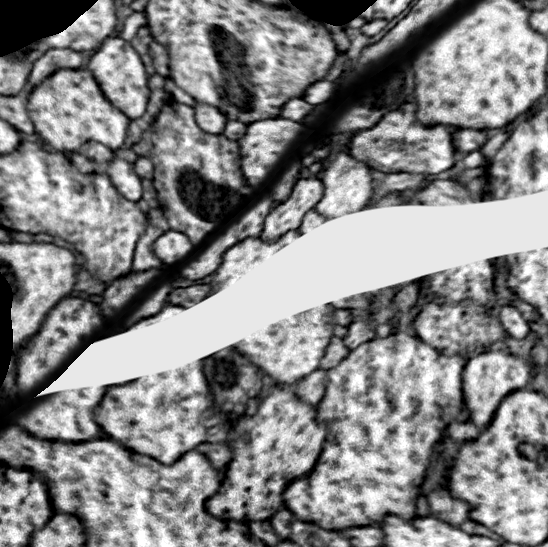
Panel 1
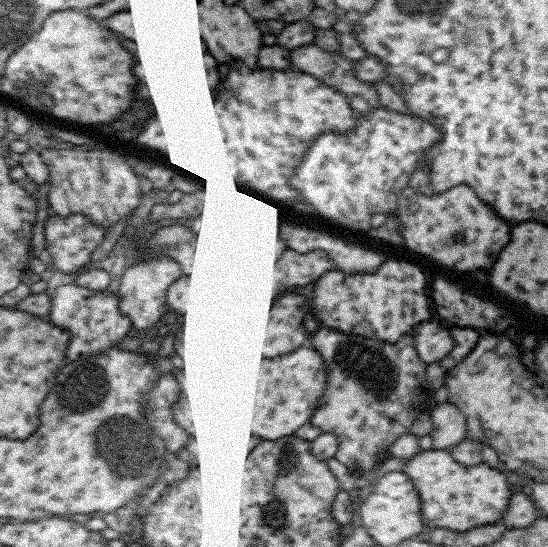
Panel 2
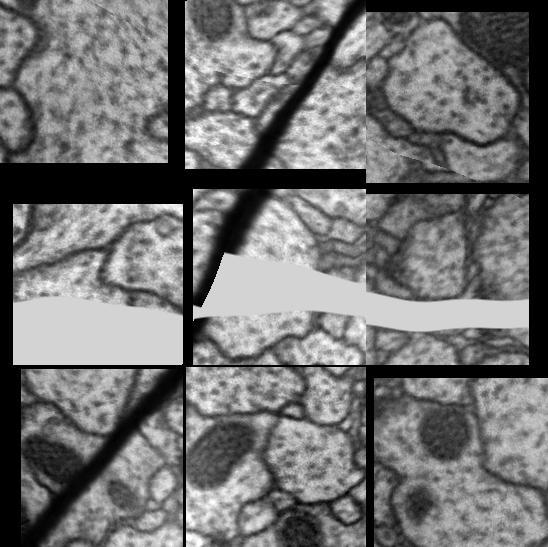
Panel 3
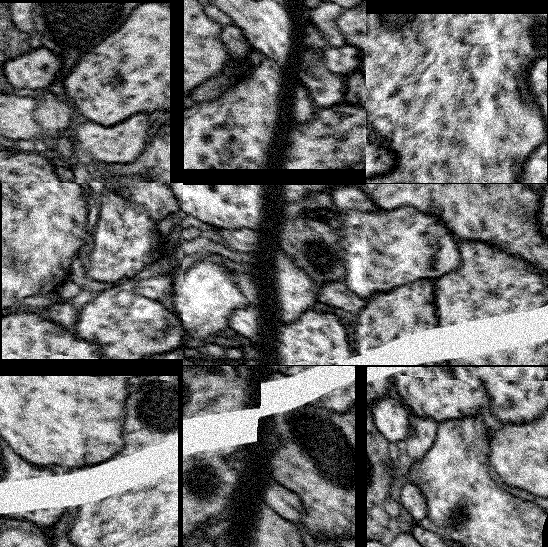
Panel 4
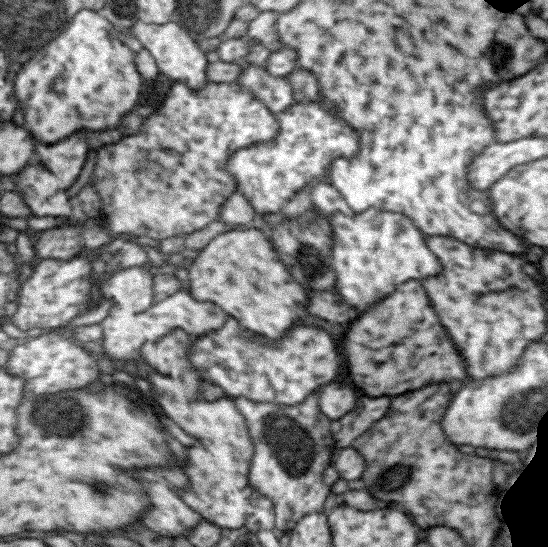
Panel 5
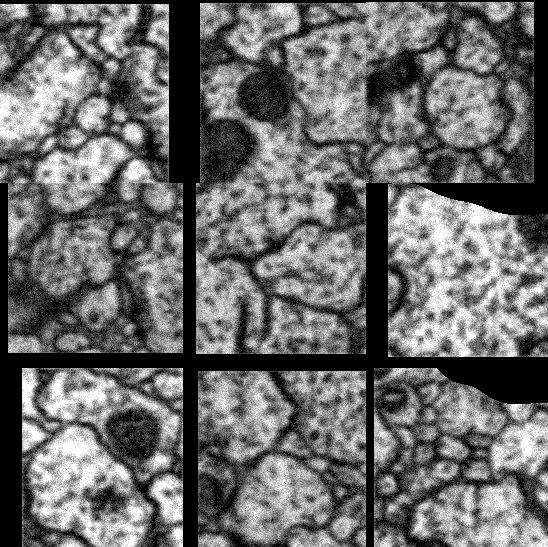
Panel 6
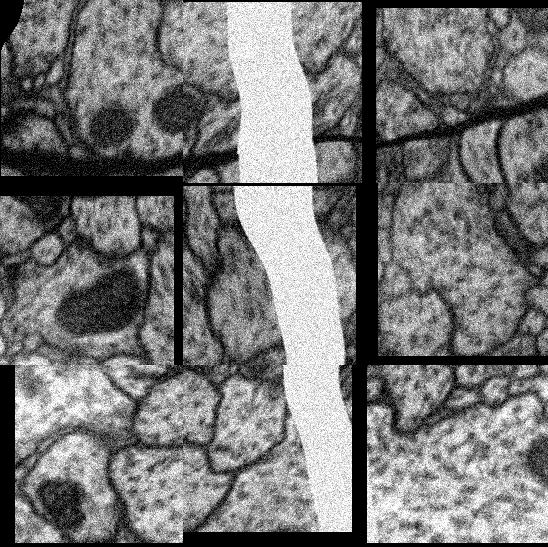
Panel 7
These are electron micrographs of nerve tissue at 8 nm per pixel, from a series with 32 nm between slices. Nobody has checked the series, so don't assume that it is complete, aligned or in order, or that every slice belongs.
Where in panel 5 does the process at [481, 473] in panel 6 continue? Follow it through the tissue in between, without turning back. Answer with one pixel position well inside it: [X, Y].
[225, 73]

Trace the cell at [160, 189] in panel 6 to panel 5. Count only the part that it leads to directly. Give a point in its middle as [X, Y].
[13, 149]

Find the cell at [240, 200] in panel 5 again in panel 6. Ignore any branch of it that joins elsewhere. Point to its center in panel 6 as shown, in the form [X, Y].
[290, 443]

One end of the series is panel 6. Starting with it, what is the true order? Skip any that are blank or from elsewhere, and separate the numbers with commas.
6, 2, 1, 7, 4, 3, 5

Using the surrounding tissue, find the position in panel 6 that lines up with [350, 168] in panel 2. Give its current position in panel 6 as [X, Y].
[241, 399]

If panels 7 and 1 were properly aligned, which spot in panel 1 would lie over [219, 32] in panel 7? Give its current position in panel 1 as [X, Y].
[467, 52]

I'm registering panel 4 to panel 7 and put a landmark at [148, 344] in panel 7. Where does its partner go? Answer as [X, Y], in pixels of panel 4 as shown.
[346, 403]

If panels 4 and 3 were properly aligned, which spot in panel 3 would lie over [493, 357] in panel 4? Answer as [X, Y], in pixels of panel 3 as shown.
[83, 383]

